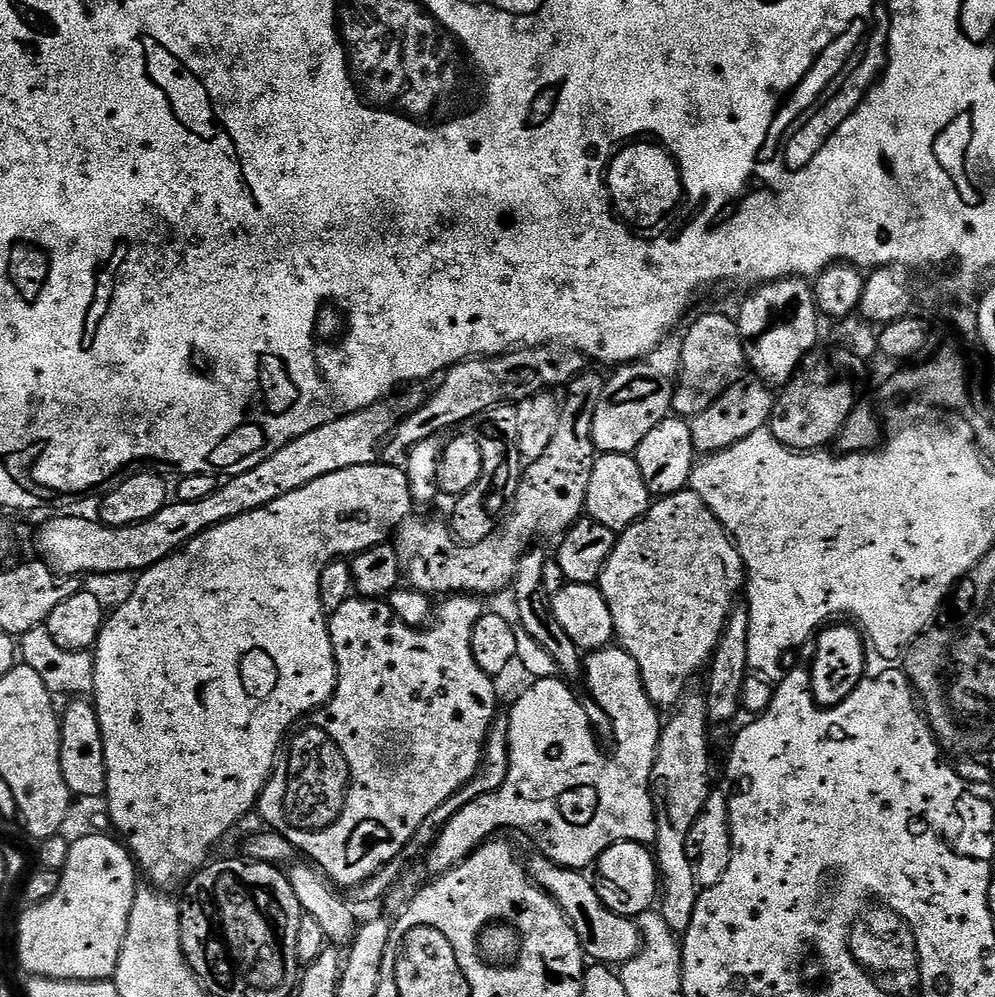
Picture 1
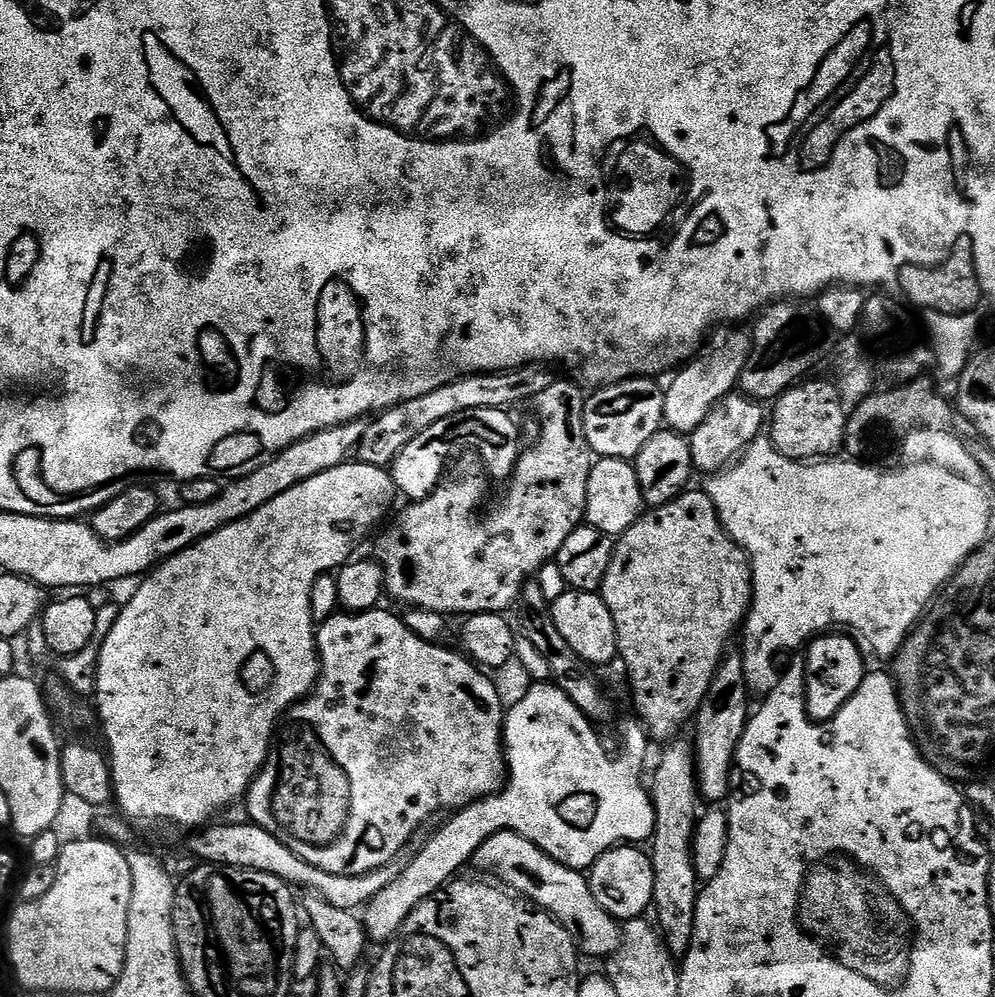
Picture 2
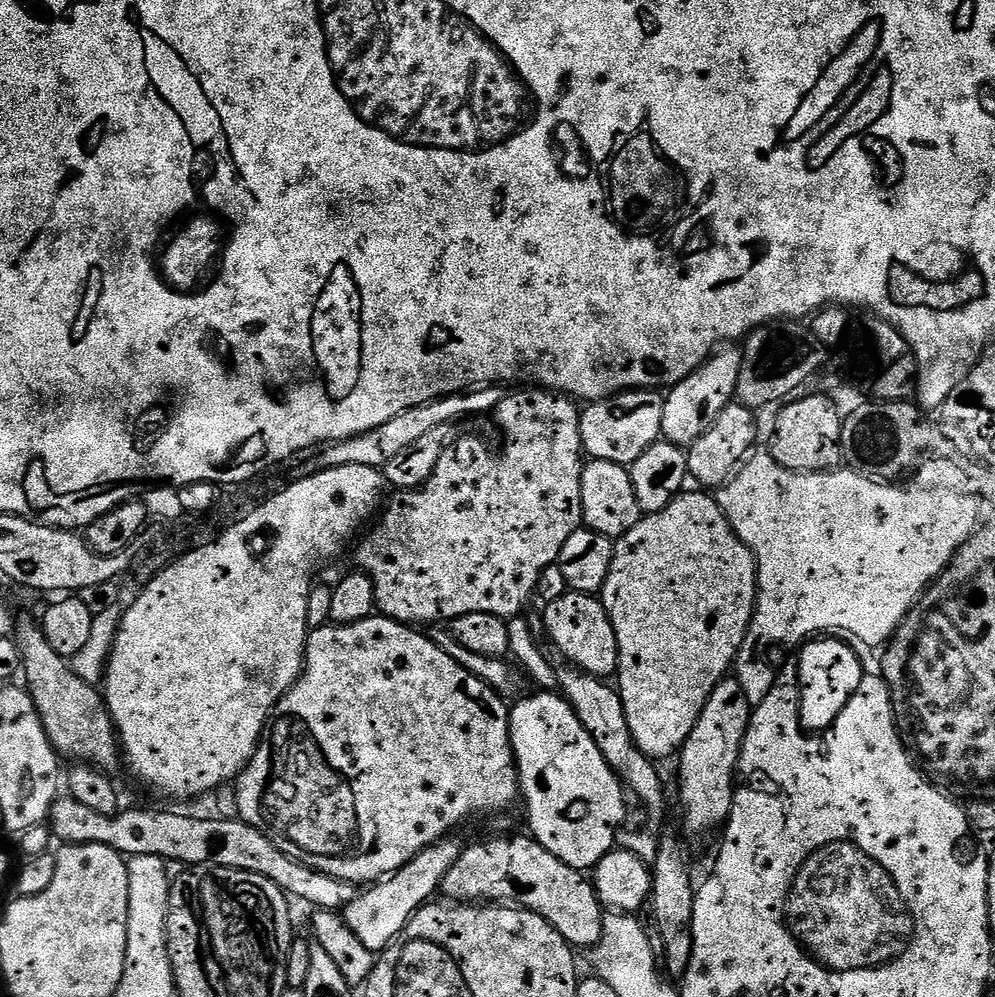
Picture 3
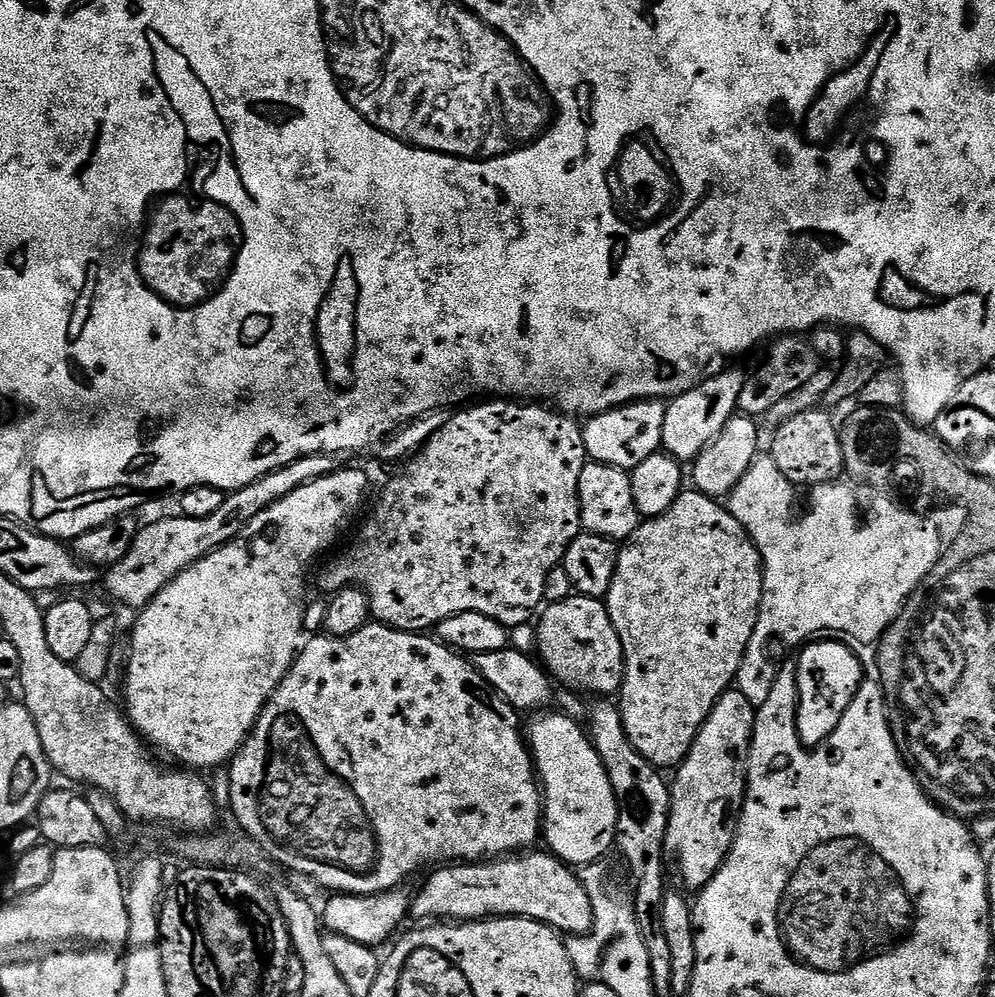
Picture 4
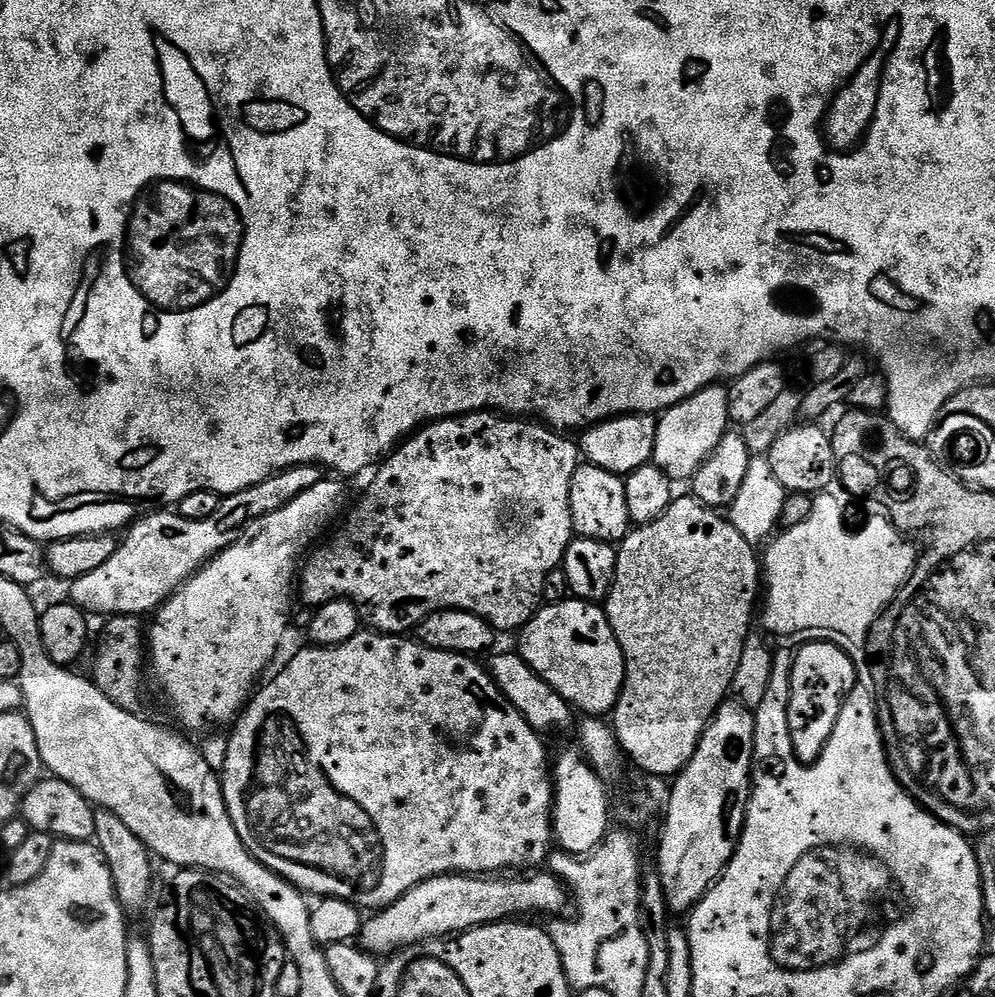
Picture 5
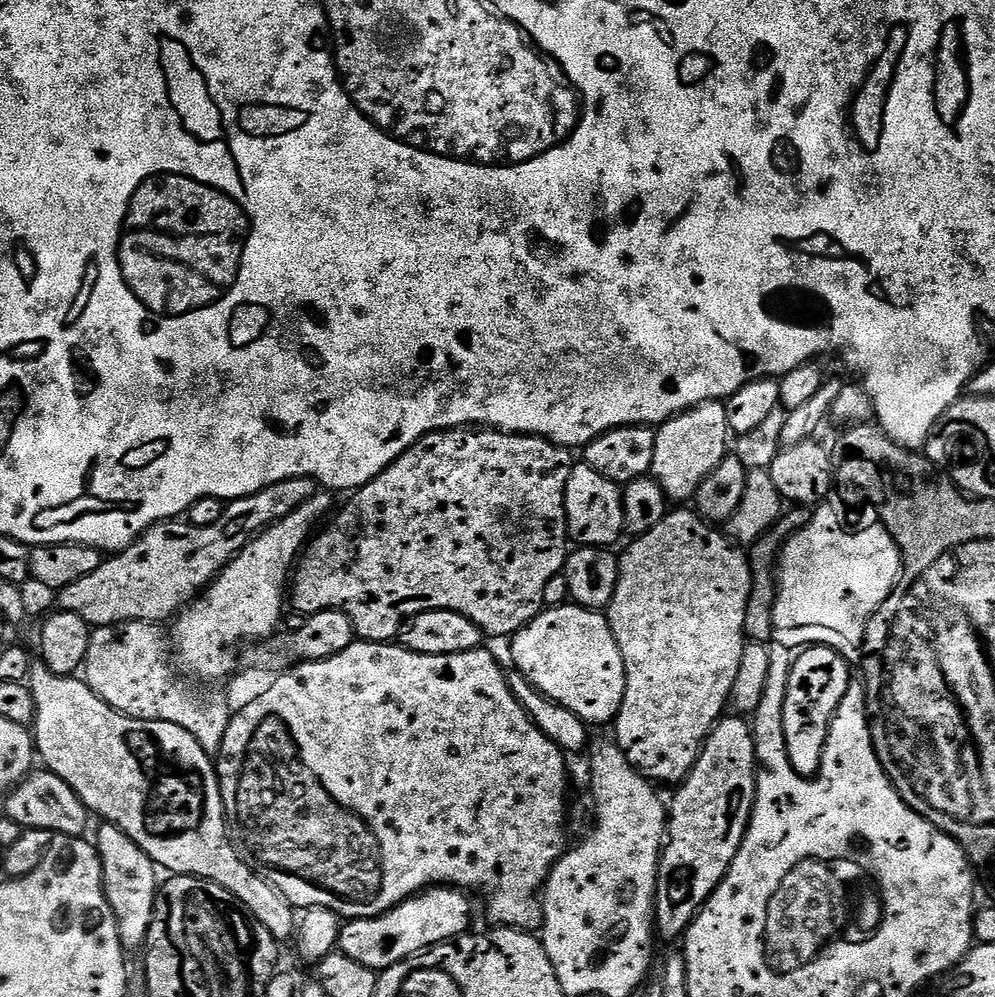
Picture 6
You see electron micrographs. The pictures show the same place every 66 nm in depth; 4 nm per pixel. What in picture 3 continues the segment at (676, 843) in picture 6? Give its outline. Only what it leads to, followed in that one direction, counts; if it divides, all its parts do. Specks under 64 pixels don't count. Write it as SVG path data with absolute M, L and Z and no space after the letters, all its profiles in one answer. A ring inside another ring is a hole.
M726 678L710 694L690 738L678 753L680 760L680 804L684 807L684 828L688 832L719 829L732 813L734 785L738 780L740 747L744 731L752 721L754 706L735 678Z

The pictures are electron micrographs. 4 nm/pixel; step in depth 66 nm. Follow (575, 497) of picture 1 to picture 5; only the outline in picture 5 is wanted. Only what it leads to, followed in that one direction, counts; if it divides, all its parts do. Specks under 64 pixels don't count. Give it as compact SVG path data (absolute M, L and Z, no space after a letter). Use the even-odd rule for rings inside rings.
M491 410L468 412L464 416L448 416L445 420L433 420L425 424L423 428L411 433L379 465L380 473L373 478L372 485L365 490L364 497L353 506L352 513L345 518L344 525L333 534L332 540L326 541L320 549L317 547L303 561L302 571L298 576L299 599L301 596L306 603L312 604L311 606L329 604L332 600L350 600L356 605L361 621L369 629L381 634L411 633L408 631L411 628L413 631L427 616L445 608L466 610L499 631L501 628L504 632L515 633L523 629L541 603L547 576L563 565L564 551L574 539L570 514L570 482L582 463L582 453L575 439L567 440L564 436L567 435L563 431L549 428L543 422L533 422L528 418L501 418Z

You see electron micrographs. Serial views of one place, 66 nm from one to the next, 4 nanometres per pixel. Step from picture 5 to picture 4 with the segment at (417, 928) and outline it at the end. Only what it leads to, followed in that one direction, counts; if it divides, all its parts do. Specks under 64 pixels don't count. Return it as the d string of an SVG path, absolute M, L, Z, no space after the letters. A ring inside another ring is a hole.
M528 850L523 854L509 854L499 858L488 858L483 862L452 862L447 866L440 866L435 869L436 873L429 878L424 884L424 889L420 892L420 897L413 899L410 904L410 912L414 917L417 916L417 921L420 922L463 922L465 920L487 920L494 916L521 916L522 918L530 918L536 920L540 924L546 924L550 928L555 928L557 933L565 934L569 937L582 936L585 932L592 930L592 907L590 906L590 900L584 890L584 884L581 883L577 873L573 871L569 865L564 861L556 859L555 856L549 854L547 851L541 850Z

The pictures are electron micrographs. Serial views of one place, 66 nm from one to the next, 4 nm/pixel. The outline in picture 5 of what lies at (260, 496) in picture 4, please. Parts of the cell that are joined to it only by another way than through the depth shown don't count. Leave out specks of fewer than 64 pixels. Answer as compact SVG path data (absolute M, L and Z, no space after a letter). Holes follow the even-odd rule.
M315 464L287 468L246 490L225 495L218 510L214 510L210 518L202 518L202 522L190 522L172 510L141 515L127 529L128 537L119 541L114 554L103 566L71 581L71 603L85 614L101 618L140 618L143 612L155 613L165 600L179 590L185 580L191 580L192 575L200 571L209 560L235 544L249 524L266 514L274 514L274 510L282 510L286 502L294 502L298 494L310 490L310 486L318 486L321 479L321 469Z

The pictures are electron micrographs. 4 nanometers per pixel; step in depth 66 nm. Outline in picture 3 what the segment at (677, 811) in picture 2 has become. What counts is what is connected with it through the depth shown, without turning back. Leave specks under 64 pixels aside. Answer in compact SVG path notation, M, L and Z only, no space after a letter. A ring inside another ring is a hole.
M665 835L660 841L658 858L650 869L650 908L652 906L652 912L656 915L656 928L660 931L659 947L668 951L668 968L676 978L680 978L688 968L692 953L692 919L696 901L696 888L694 883L692 884L692 872L688 869L688 852L684 849L683 842Z

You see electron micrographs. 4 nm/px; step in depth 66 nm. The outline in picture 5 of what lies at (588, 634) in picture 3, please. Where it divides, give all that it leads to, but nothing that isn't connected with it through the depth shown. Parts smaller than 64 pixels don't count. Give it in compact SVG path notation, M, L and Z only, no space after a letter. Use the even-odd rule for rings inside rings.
M565 598L560 603L541 607L524 625L519 636L518 655L577 713L584 712L580 714L588 718L604 718L616 707L624 685L624 655L608 621L607 611L599 603Z

